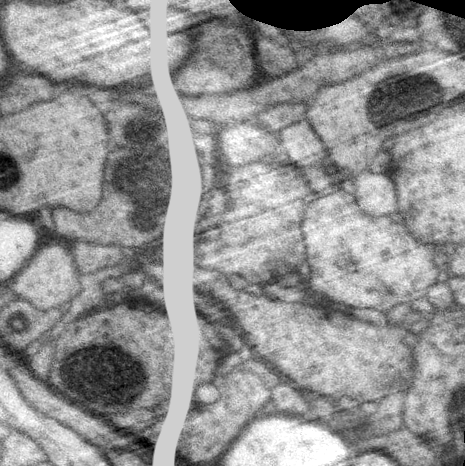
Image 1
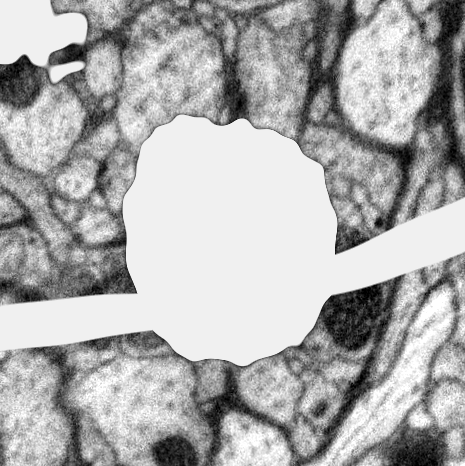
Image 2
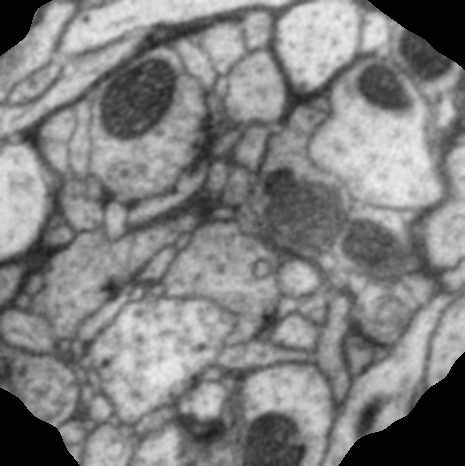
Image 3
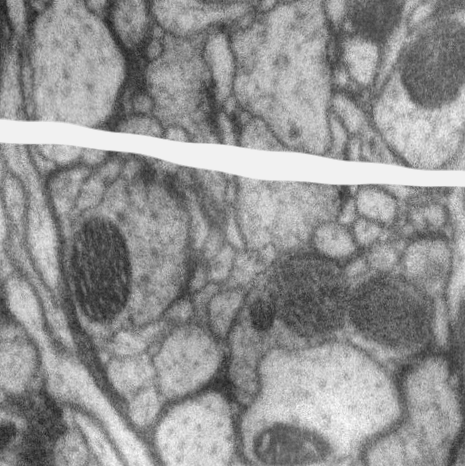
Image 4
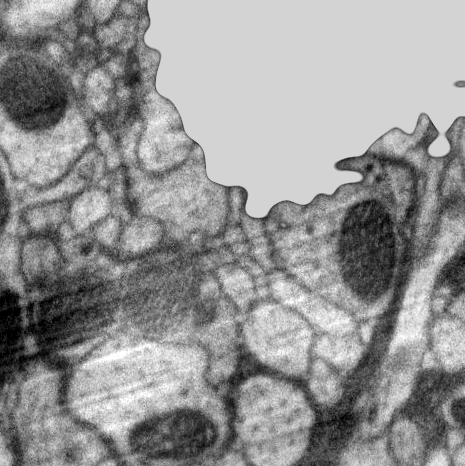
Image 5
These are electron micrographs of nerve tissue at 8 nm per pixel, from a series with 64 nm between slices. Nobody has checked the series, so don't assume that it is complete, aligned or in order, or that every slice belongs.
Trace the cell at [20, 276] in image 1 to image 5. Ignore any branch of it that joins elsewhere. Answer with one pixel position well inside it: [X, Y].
[280, 339]

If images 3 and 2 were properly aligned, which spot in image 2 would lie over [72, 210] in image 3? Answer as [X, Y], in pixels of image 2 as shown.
[322, 138]

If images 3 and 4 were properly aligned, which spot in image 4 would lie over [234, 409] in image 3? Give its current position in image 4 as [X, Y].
[381, 73]

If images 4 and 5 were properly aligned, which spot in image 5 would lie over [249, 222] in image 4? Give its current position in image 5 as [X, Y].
[217, 208]

